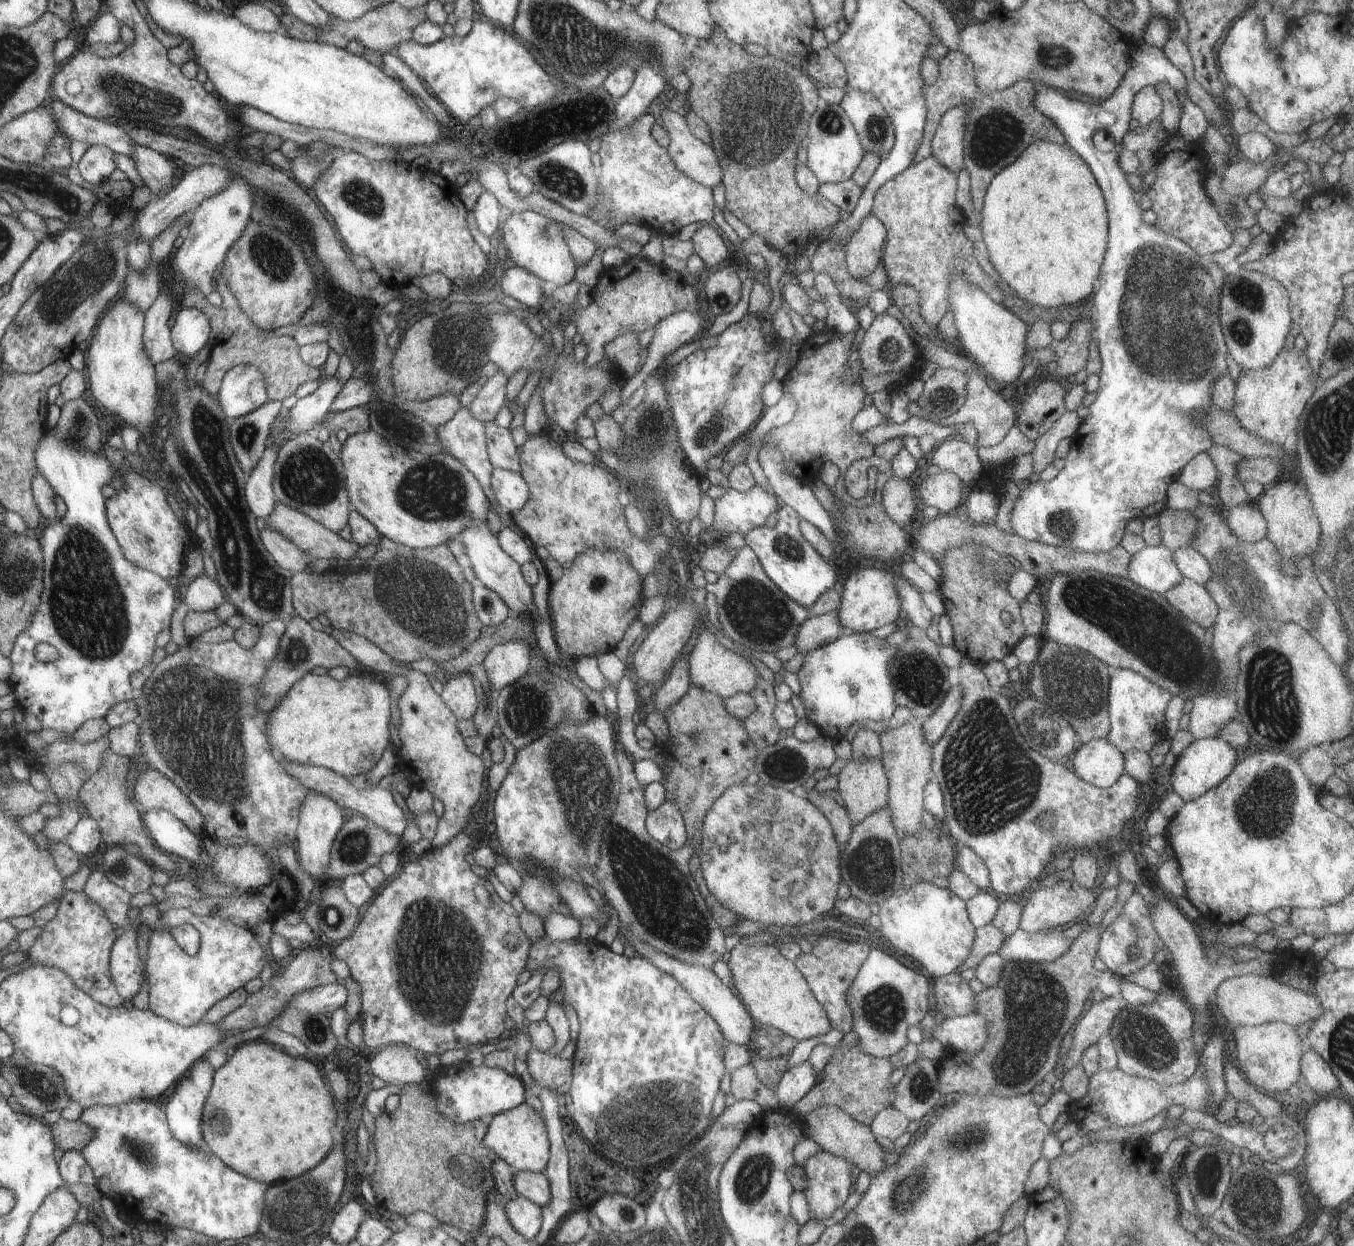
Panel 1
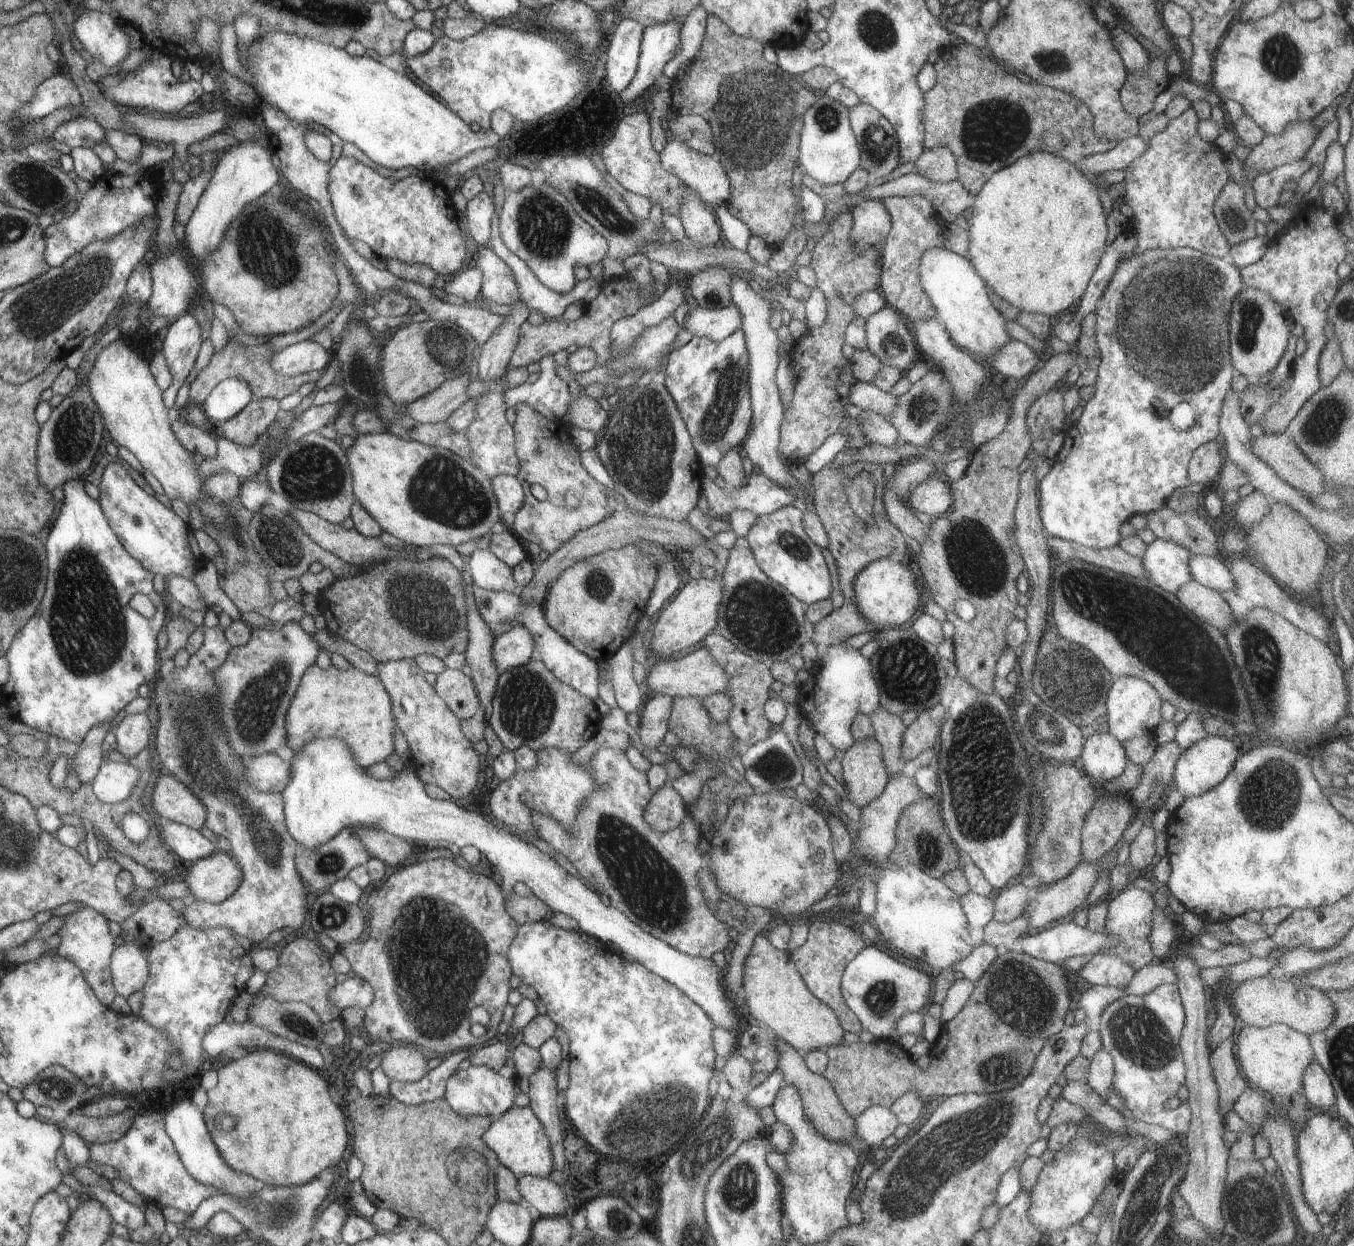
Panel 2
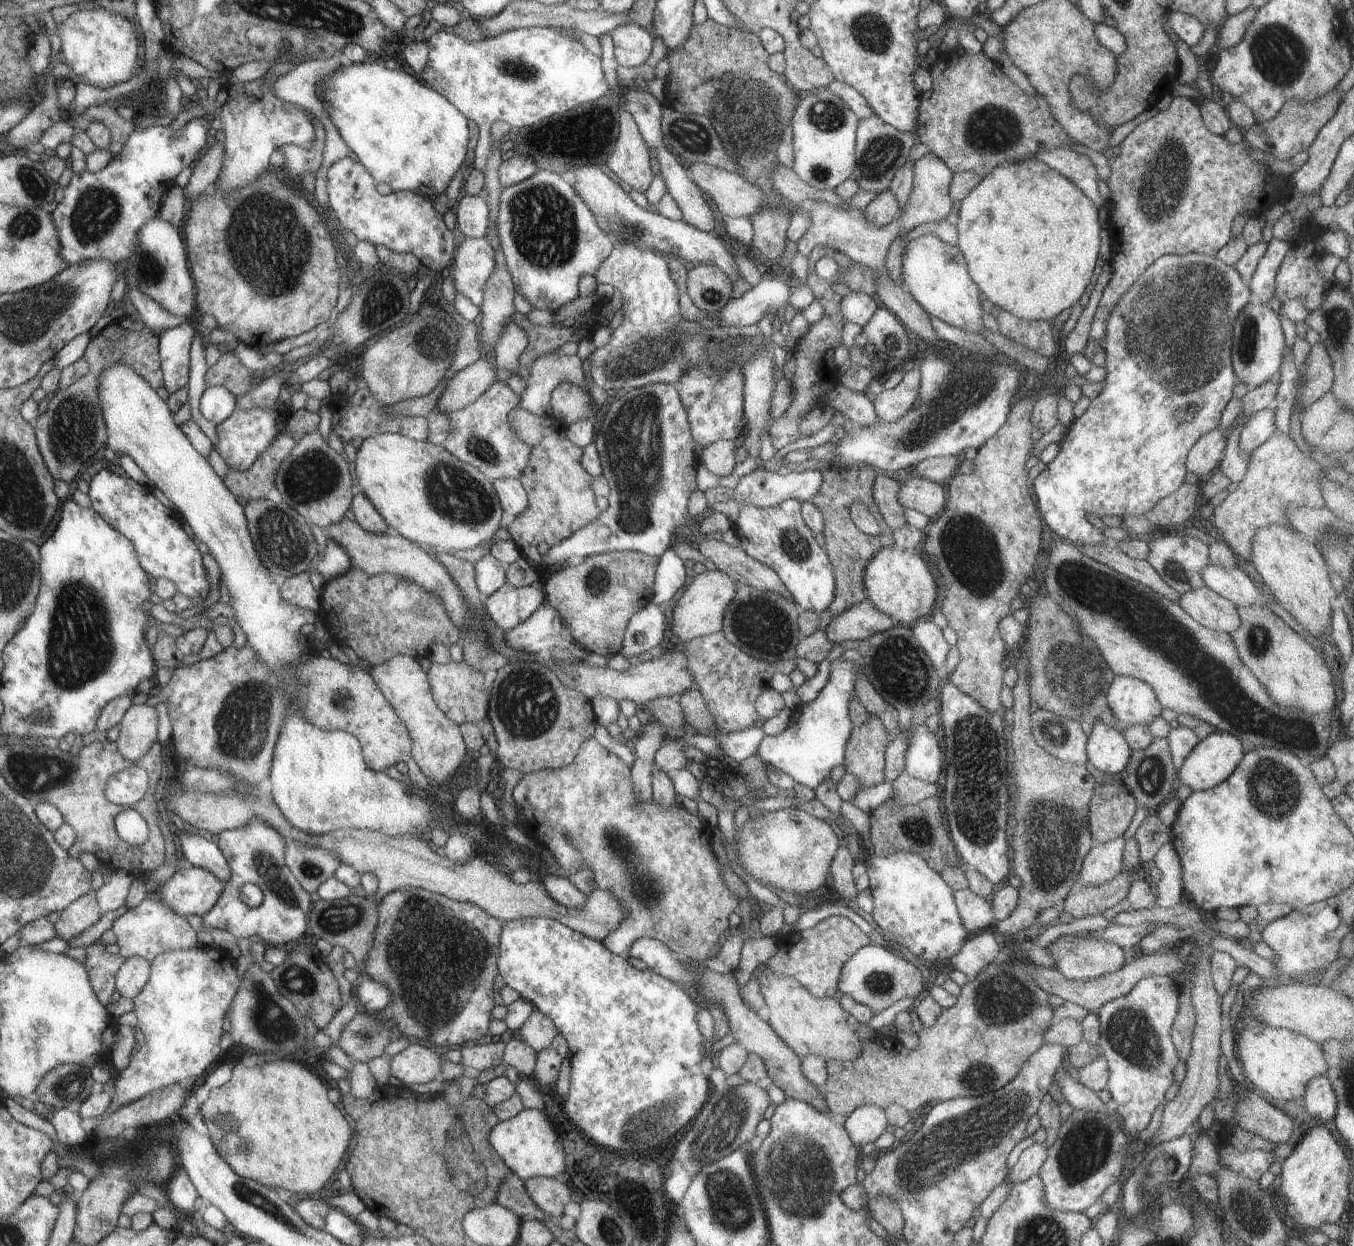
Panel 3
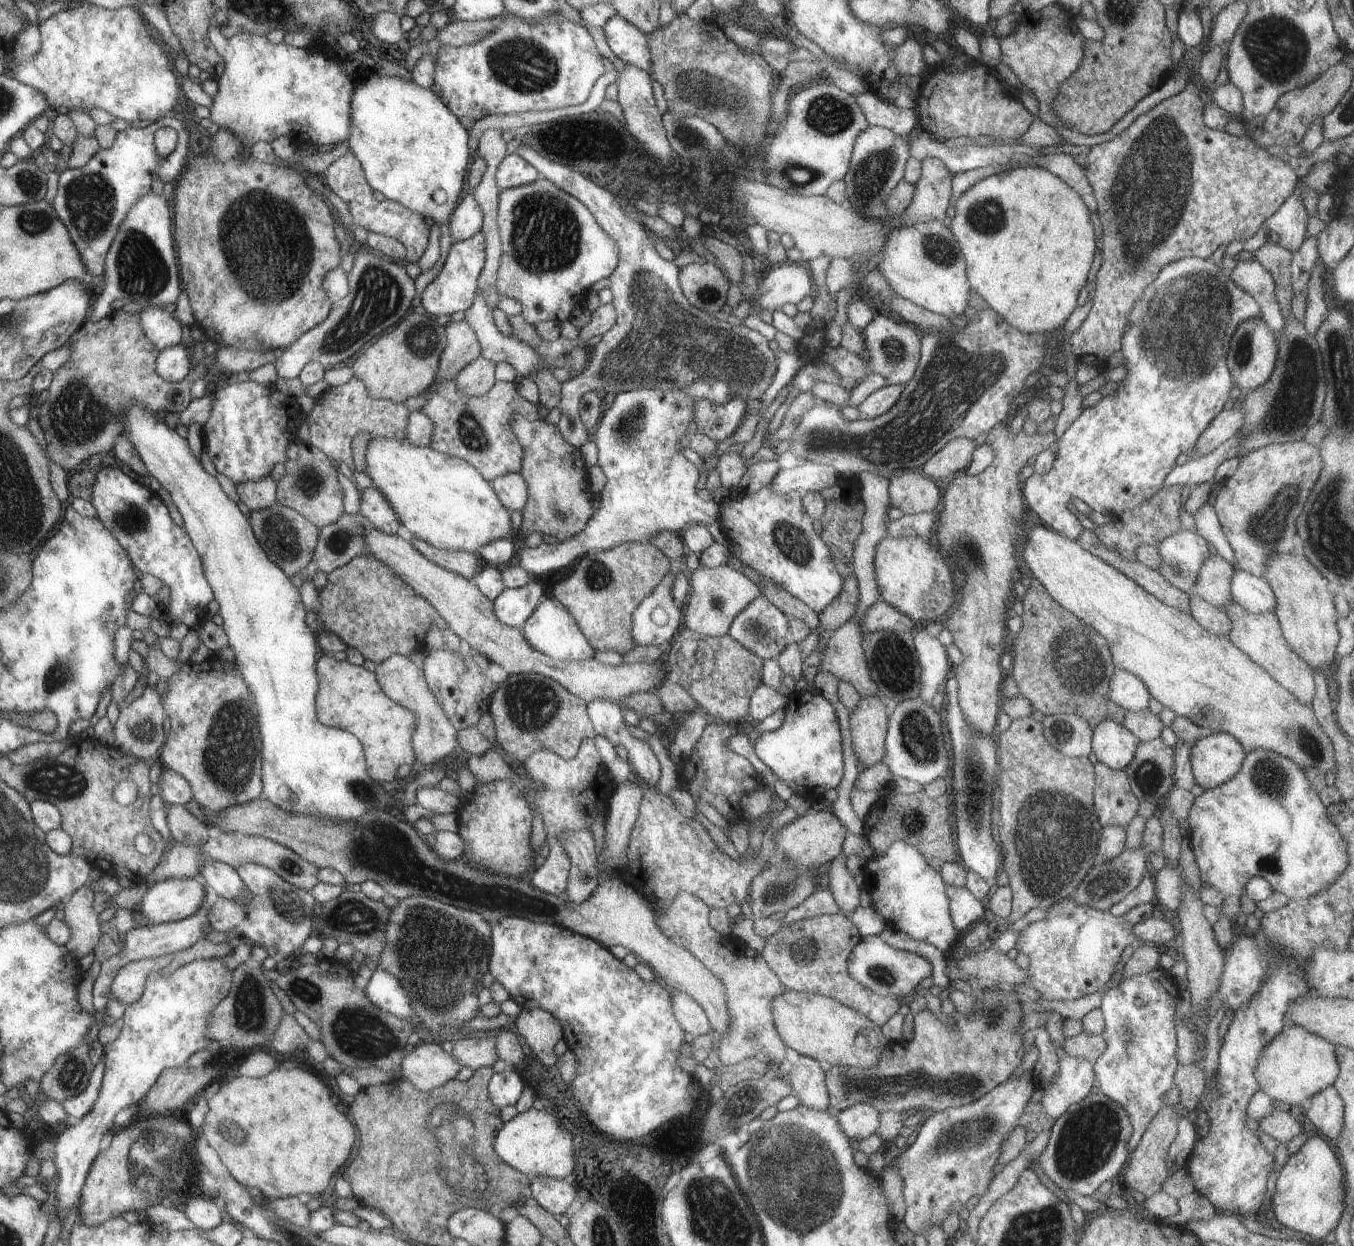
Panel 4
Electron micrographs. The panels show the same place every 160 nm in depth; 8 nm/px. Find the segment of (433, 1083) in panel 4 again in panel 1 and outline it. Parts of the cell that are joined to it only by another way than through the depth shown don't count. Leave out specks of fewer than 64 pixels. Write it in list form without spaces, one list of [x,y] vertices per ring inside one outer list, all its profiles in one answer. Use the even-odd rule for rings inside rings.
[[[391,1044],[369,1056],[368,1072],[401,1088],[405,1084],[421,1084],[426,1078],[426,1068],[406,1046]]]

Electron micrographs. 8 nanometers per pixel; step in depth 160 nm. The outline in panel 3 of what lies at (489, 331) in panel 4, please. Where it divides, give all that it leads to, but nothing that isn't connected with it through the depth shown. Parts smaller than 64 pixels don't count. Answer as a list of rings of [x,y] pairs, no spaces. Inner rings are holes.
[[[554,353],[542,355],[530,366],[531,374],[528,380],[528,391],[519,394],[518,407],[540,416],[551,414],[552,391],[563,382],[584,387],[591,394],[592,398],[602,398],[602,390],[596,390],[596,386],[590,386],[589,388],[585,382],[584,370],[582,369],[584,368],[584,364],[582,362],[583,360],[578,355],[558,356]]]

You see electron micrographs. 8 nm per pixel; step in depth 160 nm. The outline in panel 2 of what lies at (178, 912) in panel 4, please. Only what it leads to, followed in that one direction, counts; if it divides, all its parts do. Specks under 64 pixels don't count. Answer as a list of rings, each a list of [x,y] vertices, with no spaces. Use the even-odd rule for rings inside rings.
[[[218,850],[192,864],[186,882],[196,901],[219,903],[240,888],[244,872],[228,852]]]

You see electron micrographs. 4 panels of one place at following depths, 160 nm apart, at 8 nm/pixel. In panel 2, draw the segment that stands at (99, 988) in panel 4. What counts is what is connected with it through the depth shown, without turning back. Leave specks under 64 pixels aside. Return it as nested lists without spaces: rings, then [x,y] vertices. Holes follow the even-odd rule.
[[[81,907],[76,912],[64,916],[63,925],[57,930],[60,936],[58,947],[51,950],[52,954],[72,961],[87,979],[87,983],[95,991],[99,1000],[110,1007],[117,992],[112,986],[111,980],[111,954],[114,950],[115,940],[110,935],[107,918],[90,907]]]

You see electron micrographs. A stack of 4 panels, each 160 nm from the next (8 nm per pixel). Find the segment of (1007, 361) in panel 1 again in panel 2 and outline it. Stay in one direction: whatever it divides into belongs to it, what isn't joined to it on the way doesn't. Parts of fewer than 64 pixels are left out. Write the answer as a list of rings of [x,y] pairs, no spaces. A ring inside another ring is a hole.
[[[932,247],[922,255],[919,273],[923,289],[937,310],[937,317],[958,347],[966,349],[972,356],[983,361],[1014,340],[1006,330],[1007,320],[990,301],[987,284],[970,260],[946,248]]]

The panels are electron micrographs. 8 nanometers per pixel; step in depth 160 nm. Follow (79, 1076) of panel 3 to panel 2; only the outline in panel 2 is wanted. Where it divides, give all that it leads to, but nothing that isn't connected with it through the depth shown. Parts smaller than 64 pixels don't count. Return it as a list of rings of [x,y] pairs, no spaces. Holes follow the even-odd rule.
[[[52,1065],[40,1071],[21,1092],[23,1098],[36,1107],[50,1106],[58,1115],[67,1115],[77,1106],[83,1106],[86,1089],[74,1073],[63,1066]]]

